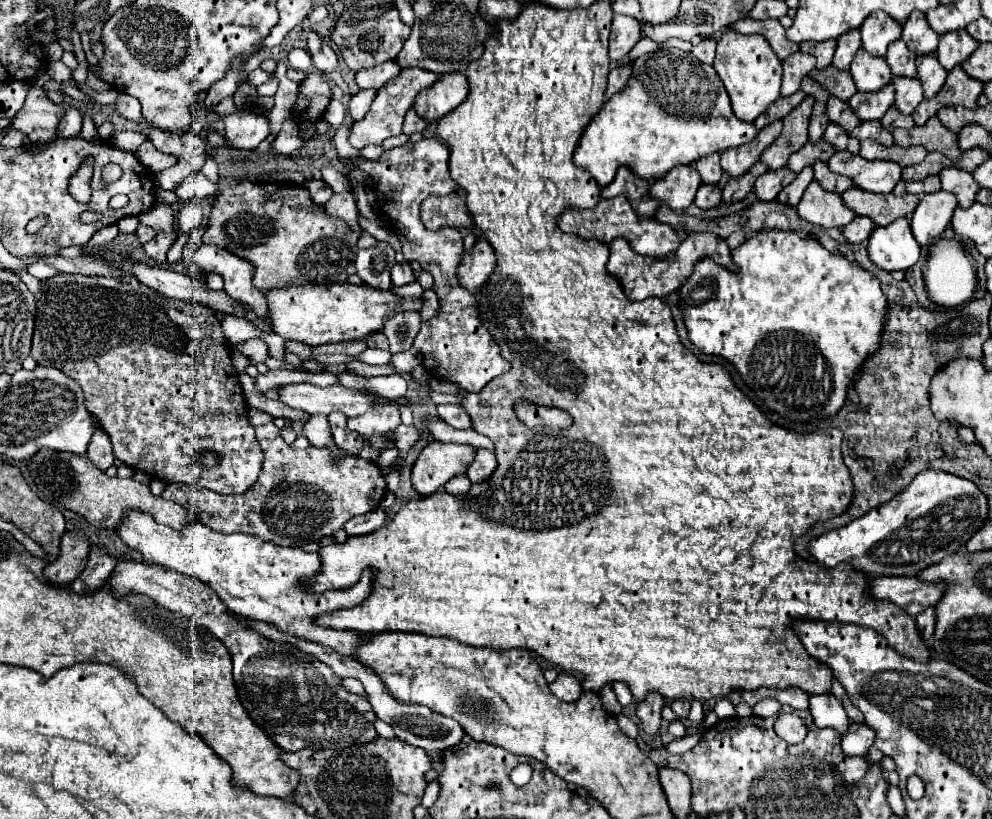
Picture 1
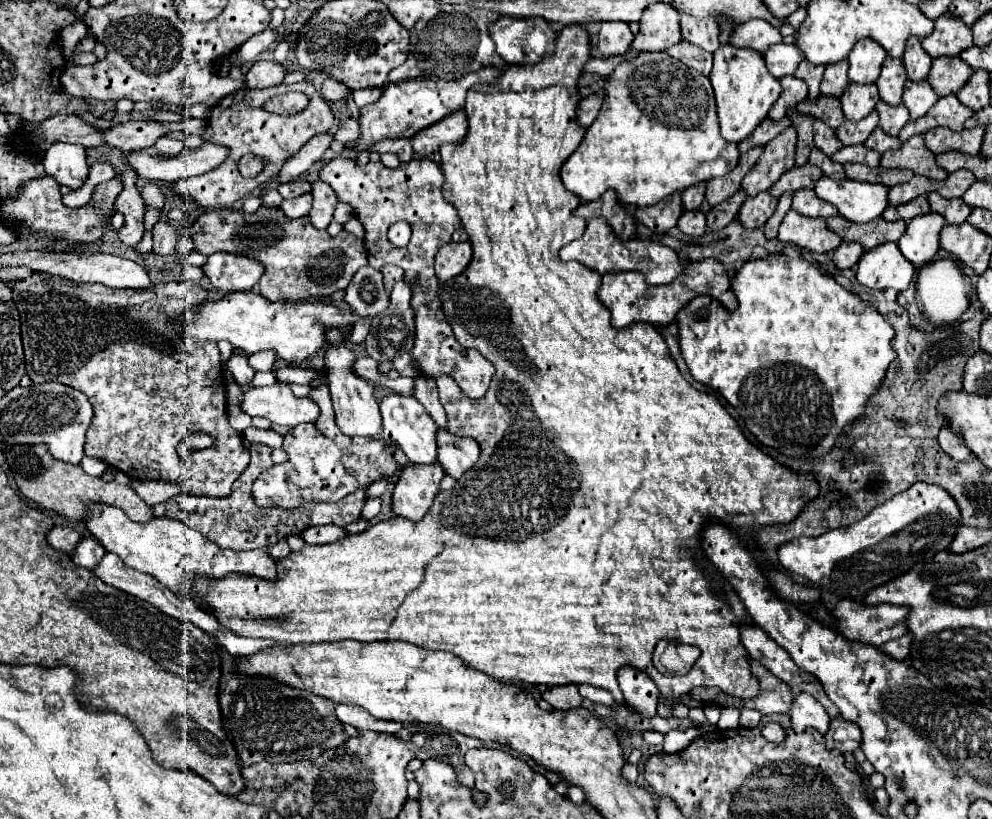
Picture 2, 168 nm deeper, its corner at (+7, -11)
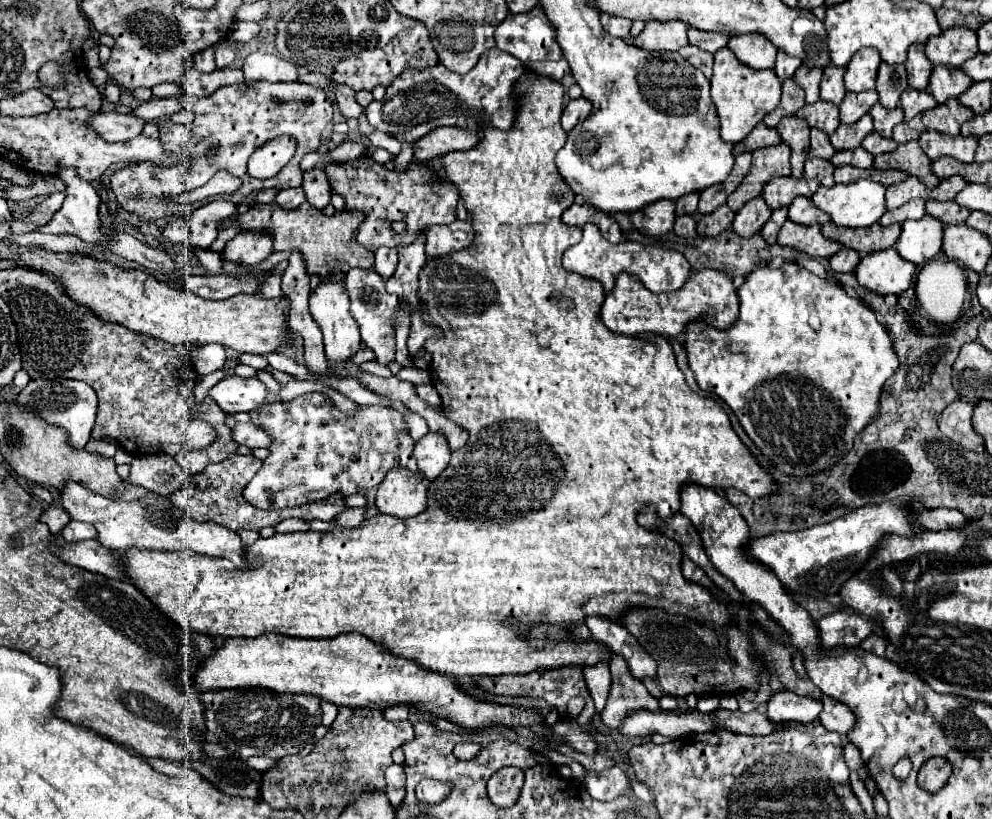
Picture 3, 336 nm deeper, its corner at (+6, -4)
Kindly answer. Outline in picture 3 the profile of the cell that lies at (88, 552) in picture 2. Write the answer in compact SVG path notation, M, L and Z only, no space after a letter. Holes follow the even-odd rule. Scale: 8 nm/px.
M70 521L70 525L62 529L62 537L70 543L82 539L96 539L96 535L98 531L92 527L92 523L82 523L82 521Z

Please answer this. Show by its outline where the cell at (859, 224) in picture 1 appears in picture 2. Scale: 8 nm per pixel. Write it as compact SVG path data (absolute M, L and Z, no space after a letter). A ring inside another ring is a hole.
M841 242L839 248L833 252L833 262L837 264L837 268L845 270L845 268L853 268L857 264L857 260L861 258L863 248L859 248L859 244L851 244L851 242Z

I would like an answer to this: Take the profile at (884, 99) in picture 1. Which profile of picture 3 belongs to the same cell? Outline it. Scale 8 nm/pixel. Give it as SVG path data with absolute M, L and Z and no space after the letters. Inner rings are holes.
M864 115L858 123L854 125L840 125L836 133L830 137L830 143L834 145L836 151L848 151L860 147L862 139L872 131L872 117Z

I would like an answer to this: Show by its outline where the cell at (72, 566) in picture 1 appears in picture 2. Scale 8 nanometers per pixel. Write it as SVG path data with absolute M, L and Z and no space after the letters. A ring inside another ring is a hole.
M55 526L47 534L47 542L51 544L51 548L71 556L75 552L77 544L81 542L81 534L75 532L73 528L69 528L69 526Z

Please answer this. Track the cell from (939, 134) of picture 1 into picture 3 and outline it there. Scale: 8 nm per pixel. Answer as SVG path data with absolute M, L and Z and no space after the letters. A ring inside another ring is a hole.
M908 141L904 145L898 145L898 149L892 151L892 153L874 157L874 167L876 169L898 169L898 171L906 171L908 175L918 177L928 189L934 189L940 183L940 179L932 173L930 159L920 149L918 141Z

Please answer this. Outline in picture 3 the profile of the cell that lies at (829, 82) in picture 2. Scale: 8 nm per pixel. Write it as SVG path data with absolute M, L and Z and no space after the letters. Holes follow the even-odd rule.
M828 65L824 69L824 77L822 77L822 83L820 83L820 99L822 101L830 101L834 105L842 103L842 99L846 95L842 77L844 77L844 69L842 67Z

